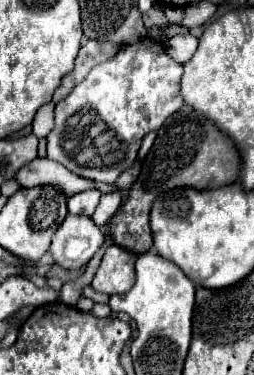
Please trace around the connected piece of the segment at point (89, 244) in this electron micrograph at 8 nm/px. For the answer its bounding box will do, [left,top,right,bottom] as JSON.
[50,214,104,270]

